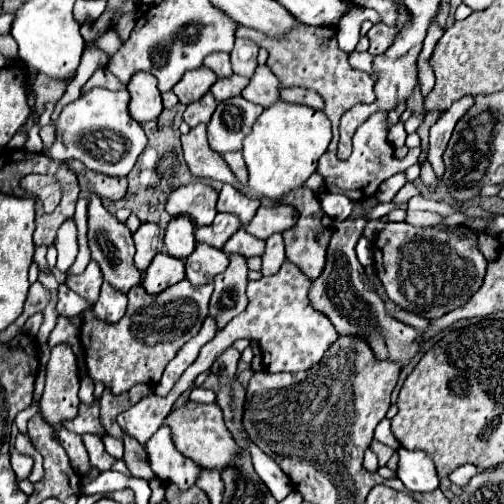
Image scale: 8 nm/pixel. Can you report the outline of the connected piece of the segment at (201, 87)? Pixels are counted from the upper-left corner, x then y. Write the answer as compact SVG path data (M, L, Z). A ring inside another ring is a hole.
M201 66L201 68L185 72L185 76L173 86L173 92L179 98L179 102L187 106L187 104L199 100L205 92L209 92L209 88L215 84L215 80L217 80L217 76L209 68Z

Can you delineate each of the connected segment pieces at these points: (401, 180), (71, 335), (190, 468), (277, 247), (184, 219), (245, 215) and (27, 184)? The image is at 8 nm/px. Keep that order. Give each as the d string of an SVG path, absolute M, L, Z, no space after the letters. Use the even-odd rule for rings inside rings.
M395 174L385 184L381 184L381 188L377 192L377 200L379 202L391 202L403 184L405 184L405 174Z
M59 316L57 324L48 337L48 345L52 349L56 344L67 343L73 346L79 342L79 331L70 322L71 317Z
M161 426L151 440L145 444L145 452L149 454L149 466L153 474L159 476L163 482L173 482L181 490L191 488L201 474L201 466L193 460L185 458L171 442L171 430Z
M273 234L271 238L267 238L265 254L261 256L261 260L263 260L263 266L261 266L263 276L277 274L277 270L285 262L285 246L283 246L283 236L281 234Z
M177 216L169 222L165 234L165 252L185 260L195 250L195 224L189 216Z
M225 184L219 192L219 202L217 202L217 212L231 212L235 214L241 222L247 222L255 216L257 208L259 208L259 200L257 198L249 198L241 192L237 192L233 186Z
M29 174L19 182L19 186L29 194L37 196L43 202L43 208L47 214L55 210L55 206L59 204L62 197L61 188L53 176Z

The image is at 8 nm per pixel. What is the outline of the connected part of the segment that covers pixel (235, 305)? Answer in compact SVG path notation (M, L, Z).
M229 256L231 262L225 272L221 272L213 284L213 296L209 304L209 316L217 320L217 330L225 328L225 324L241 314L247 308L247 296L245 296L245 286L247 286L247 264L243 256Z

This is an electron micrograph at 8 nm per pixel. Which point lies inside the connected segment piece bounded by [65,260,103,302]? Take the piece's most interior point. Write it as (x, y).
(87, 284)

